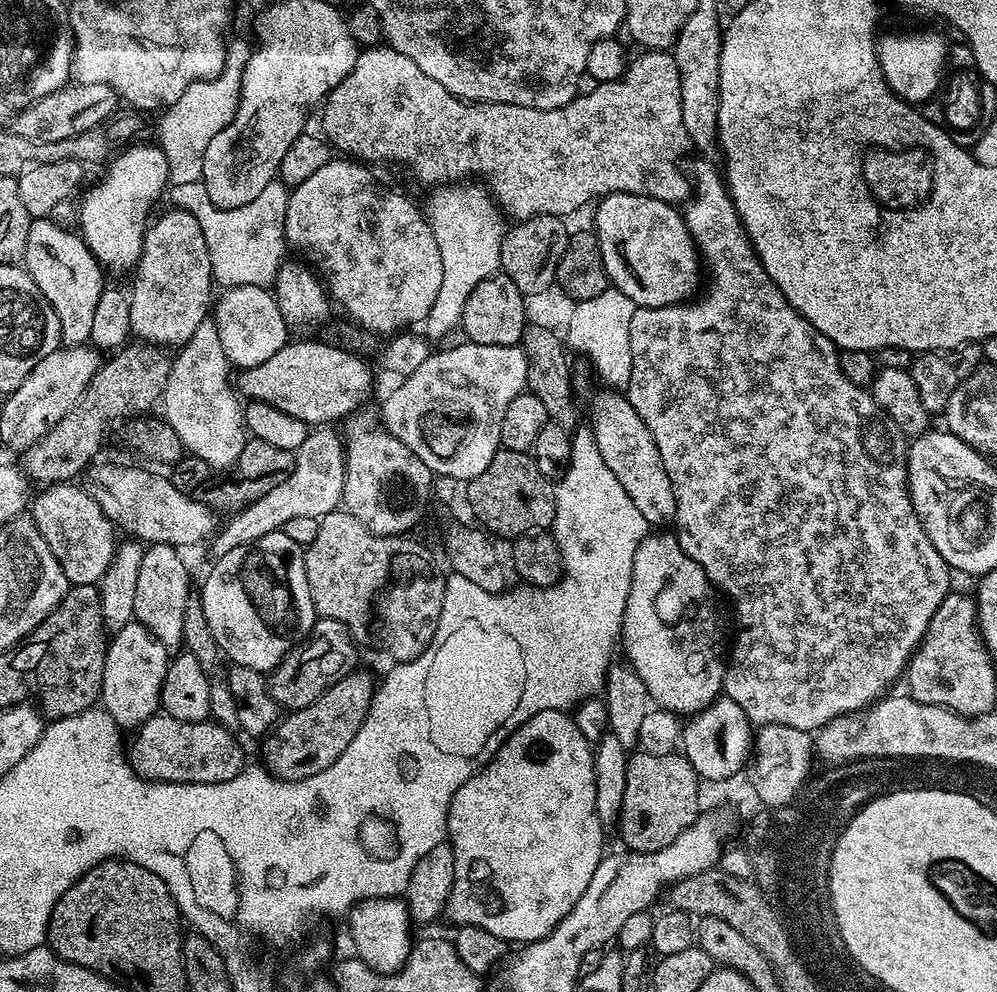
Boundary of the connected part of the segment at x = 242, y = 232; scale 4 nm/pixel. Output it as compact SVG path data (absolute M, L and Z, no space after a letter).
M273 182L250 202L241 208L212 210L209 216L200 216L198 226L206 237L206 250L210 250L212 278L221 289L238 286L268 288L275 281L276 272L286 259L284 223L289 189L279 182Z

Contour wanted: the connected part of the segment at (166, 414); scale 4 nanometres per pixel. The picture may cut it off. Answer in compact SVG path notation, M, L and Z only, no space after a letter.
M209 318L190 334L190 338L181 344L172 360L170 378L166 378L166 390L160 395L159 407L164 408L162 418L178 434L181 449L185 453L202 458L214 470L231 470L242 454L244 443L249 440L248 429L244 426L244 404L237 389L228 381L230 365L226 350L222 350L222 338L218 338L218 326L215 319Z

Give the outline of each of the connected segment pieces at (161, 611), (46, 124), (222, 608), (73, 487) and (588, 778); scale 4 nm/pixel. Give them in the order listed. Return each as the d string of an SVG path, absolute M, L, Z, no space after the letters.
M148 544L144 550L142 567L138 570L138 587L134 593L135 623L146 626L158 642L169 650L176 650L184 643L182 626L184 611L190 595L188 568L184 565L181 549L170 544Z
M78 84L60 88L54 94L46 94L38 102L19 109L10 121L10 130L22 138L38 142L62 142L62 138L74 138L82 130L105 123L118 108L118 97L114 89L105 84Z
M279 530L230 550L212 565L198 595L214 642L232 664L271 673L318 619L310 598L310 582L306 582L304 548Z
M76 482L47 485L37 496L35 493L30 504L30 515L42 538L46 538L54 558L58 558L58 566L62 566L69 585L99 585L118 547L117 533L112 520L106 518L87 487L80 485L79 488L78 485Z
M542 710L542 714L534 714L518 730L514 730L506 738L506 742L492 755L484 767L477 770L467 782L454 794L454 798L448 807L448 830L446 833L447 843L451 844L454 850L454 886L450 890L446 916L453 920L453 925L473 924L482 926L482 930L490 930L498 938L506 942L512 940L534 941L540 940L582 898L586 886L590 886L590 878L594 878L594 870L598 870L598 862L605 855L604 832L605 825L601 824L596 813L596 803L594 802L594 758L592 757L594 748L587 738L585 729L580 728L571 720L569 713L564 710Z

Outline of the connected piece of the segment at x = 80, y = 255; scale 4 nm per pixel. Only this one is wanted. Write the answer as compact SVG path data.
M52 218L33 219L22 264L38 290L42 290L46 302L50 302L54 314L58 314L61 345L78 348L90 341L94 306L98 306L98 298L102 298L106 287L105 273L84 244L83 236L54 221Z

